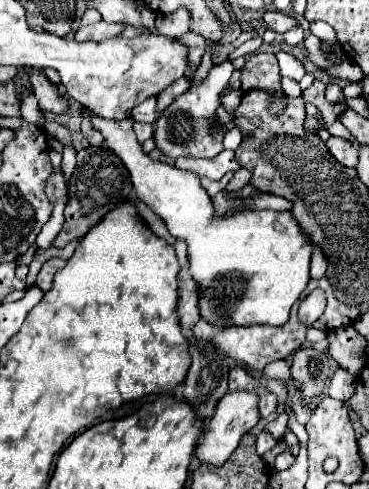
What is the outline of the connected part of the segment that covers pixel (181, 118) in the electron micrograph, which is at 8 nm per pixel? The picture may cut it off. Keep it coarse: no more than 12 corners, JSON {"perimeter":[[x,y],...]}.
{"perimeter":[[222,62],[160,112],[154,144],[170,158],[224,150]]}

